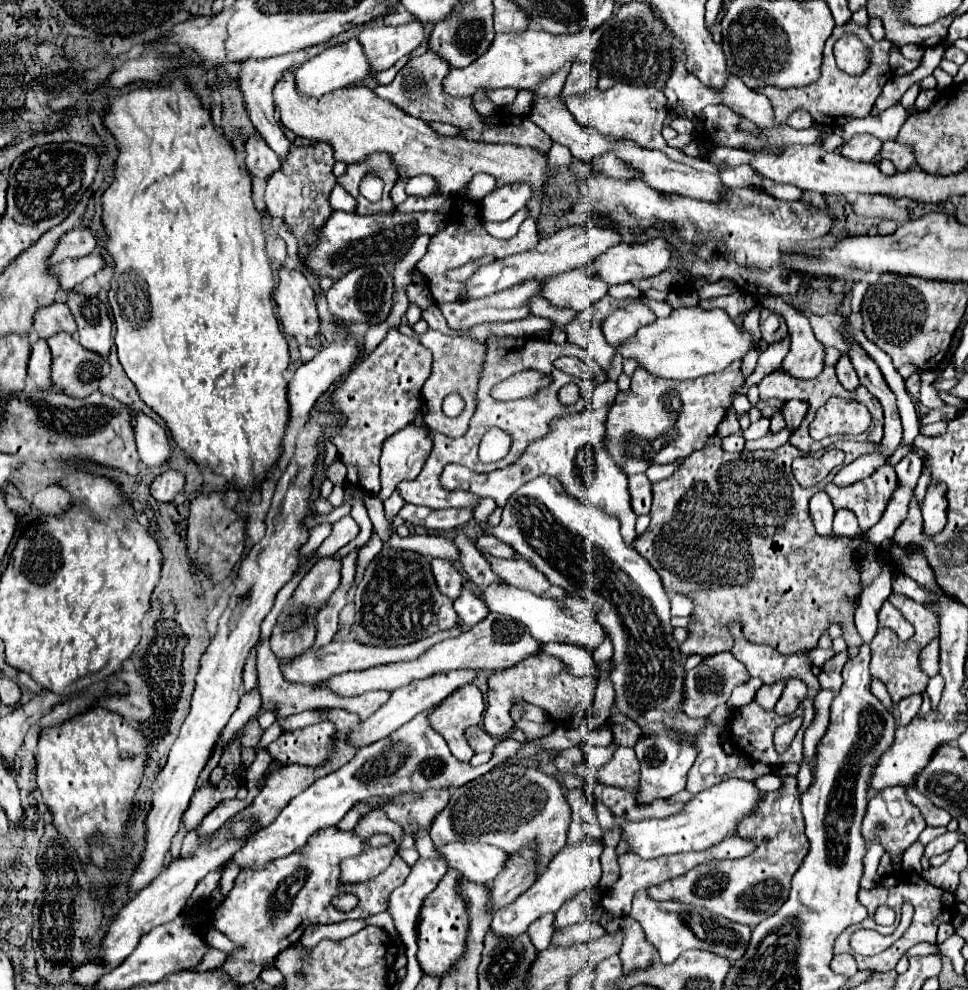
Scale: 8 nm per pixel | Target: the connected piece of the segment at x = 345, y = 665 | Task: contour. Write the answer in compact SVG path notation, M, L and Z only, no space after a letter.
M459 622L457 626L443 630L443 632L435 632L429 638L417 640L413 644L405 644L405 646L395 646L395 648L375 648L375 646L363 646L355 640L333 640L331 644L323 646L321 650L309 650L305 656L299 656L297 660L293 660L293 664L283 666L283 676L291 682L301 682L301 684L317 684L323 680L329 680L335 674L343 674L343 672L351 672L351 670L365 670L365 668L373 668L373 666L381 666L381 664L393 664L393 662L409 662L419 658L423 652L427 652L431 646L435 646L437 642L443 642L447 638L455 638L465 630L465 626Z

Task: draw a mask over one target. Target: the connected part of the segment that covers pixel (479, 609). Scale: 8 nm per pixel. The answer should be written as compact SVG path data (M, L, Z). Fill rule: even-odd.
M463 586L463 592L453 600L453 610L457 612L459 620L465 626L473 626L479 620L483 620L489 612L485 602L475 596L475 592L469 586Z

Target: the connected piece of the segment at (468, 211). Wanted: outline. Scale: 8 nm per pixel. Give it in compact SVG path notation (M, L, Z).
M467 188L463 192L459 192L455 196L455 206L457 212L451 214L449 218L449 224L431 238L431 244L429 244L429 250L427 254L417 262L417 270L423 274L423 278L427 280L427 286L433 294L433 300L435 302L467 302L467 294L463 292L465 290L465 284L463 282L451 282L447 278L447 272L457 268L457 266L463 266L467 262L473 262L485 254L491 254L495 256L497 260L499 258L505 258L505 256L511 256L511 254L519 254L519 252L527 252L531 248L535 248L535 244L539 242L539 236L537 236L537 226L535 226L535 218L527 218L517 236L513 236L511 240L497 240L493 238L491 234L487 234L487 230L483 228L483 218L481 218L481 202L479 200L473 200L469 198L467 194Z

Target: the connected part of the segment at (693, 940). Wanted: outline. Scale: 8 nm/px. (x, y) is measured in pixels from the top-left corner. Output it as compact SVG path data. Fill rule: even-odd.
M639 892L639 896L635 896L629 916L639 920L647 940L659 950L659 960L663 964L673 964L681 956L681 952L693 950L693 948L715 952L717 956L723 956L729 962L737 962L743 958L751 942L749 926L731 922L721 916L713 916L707 910L691 908L681 902L655 902L647 896L647 892Z

